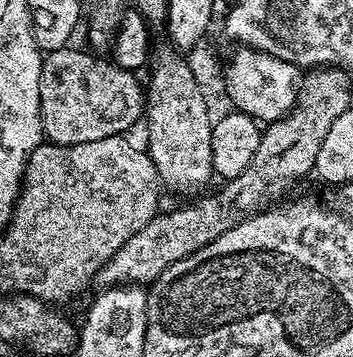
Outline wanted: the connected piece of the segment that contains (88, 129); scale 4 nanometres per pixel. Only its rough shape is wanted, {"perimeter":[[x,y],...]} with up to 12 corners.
{"perimeter":[[76,46],[47,52],[40,121],[56,144],[127,134],[135,74]]}

